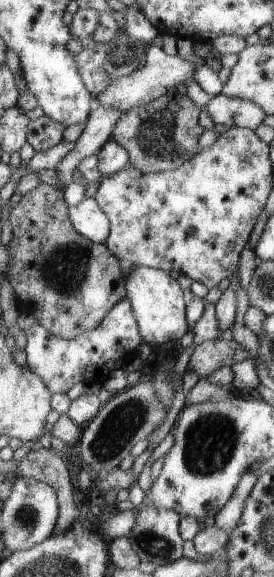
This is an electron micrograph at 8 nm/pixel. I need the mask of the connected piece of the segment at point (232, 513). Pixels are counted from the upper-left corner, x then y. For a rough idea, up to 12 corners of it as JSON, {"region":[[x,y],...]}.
{"region":[[245,471],[231,498],[214,516],[229,538],[257,482]]}

